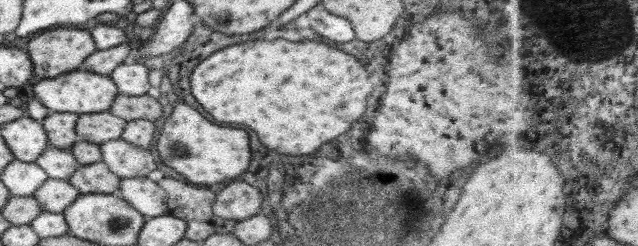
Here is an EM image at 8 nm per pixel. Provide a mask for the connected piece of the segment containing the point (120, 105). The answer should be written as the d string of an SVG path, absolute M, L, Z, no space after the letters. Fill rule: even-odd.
M118 93L108 111L126 121L145 119L153 123L163 114L163 107L148 94L127 96Z

